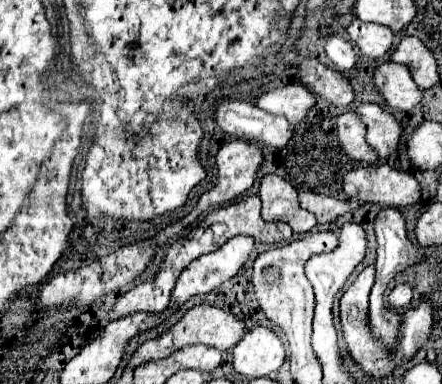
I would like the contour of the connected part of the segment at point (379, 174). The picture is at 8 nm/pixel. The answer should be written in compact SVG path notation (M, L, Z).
M369 165L349 171L343 179L343 193L363 203L379 203L383 207L415 205L421 199L417 179L389 165Z

